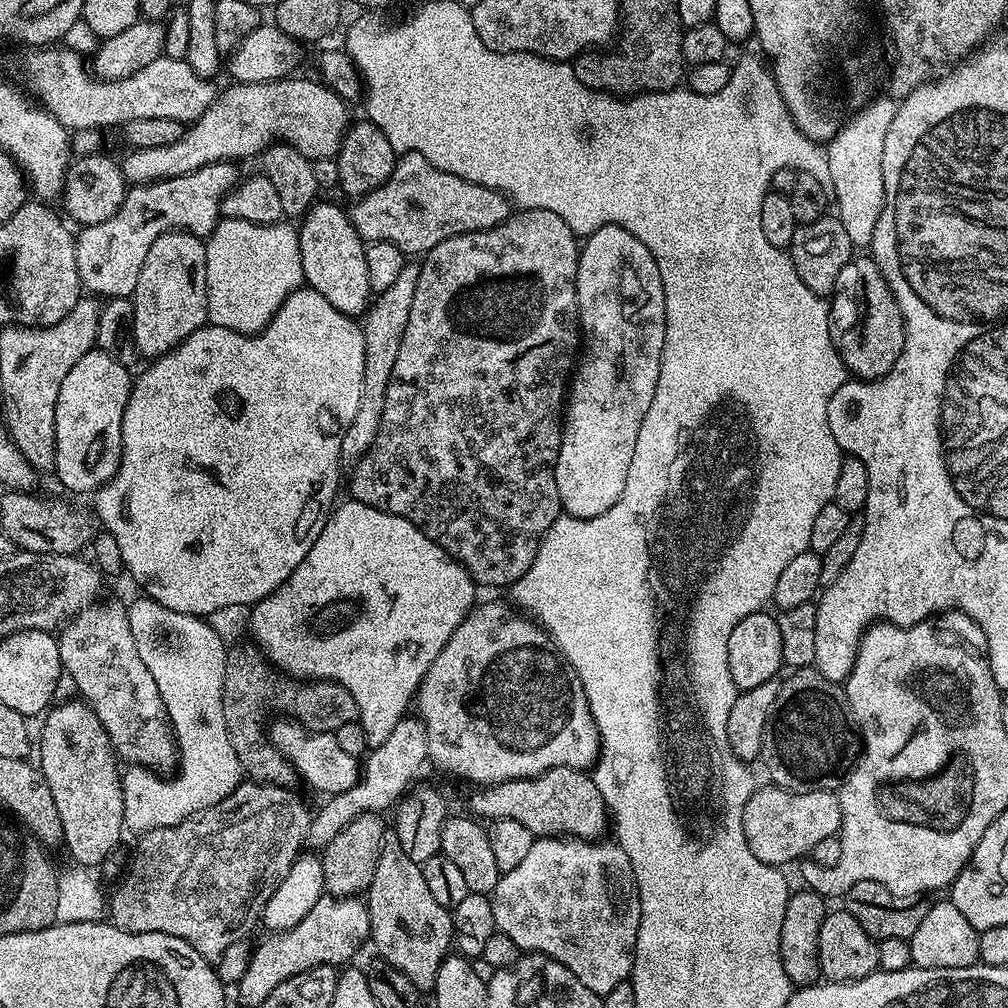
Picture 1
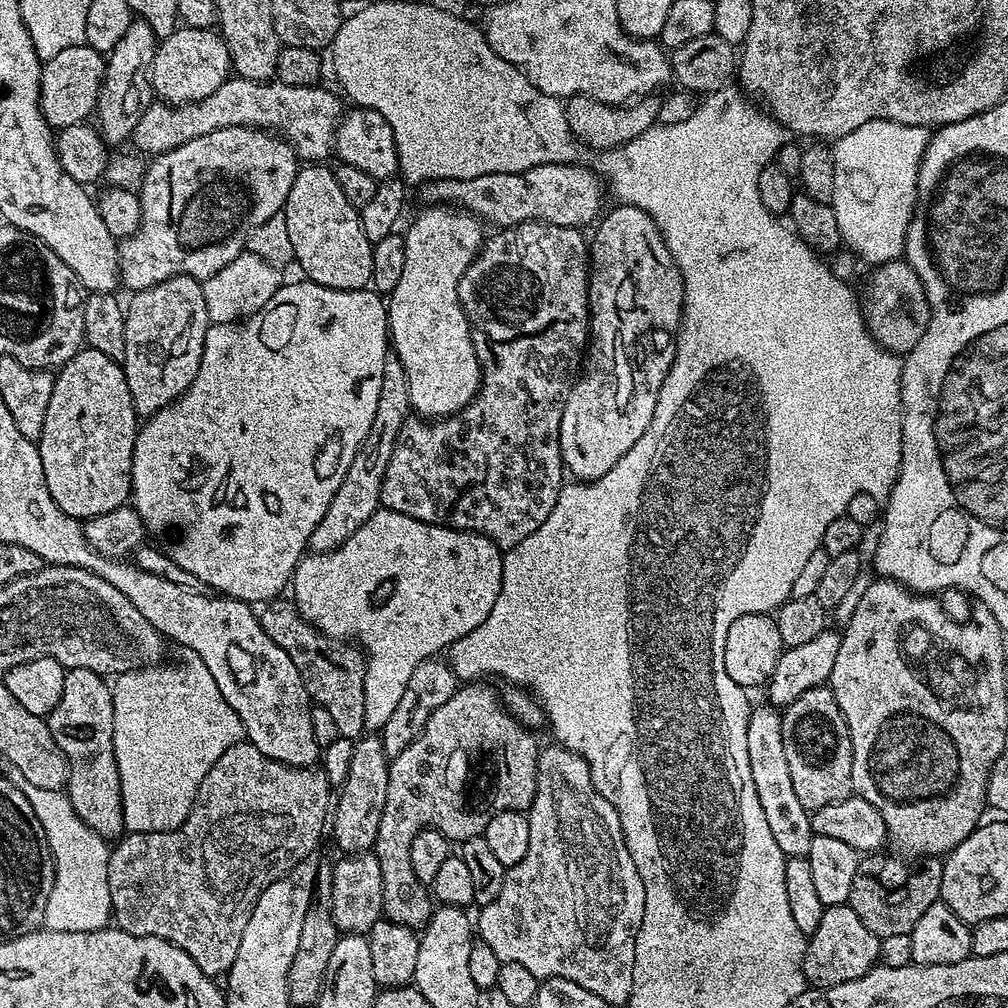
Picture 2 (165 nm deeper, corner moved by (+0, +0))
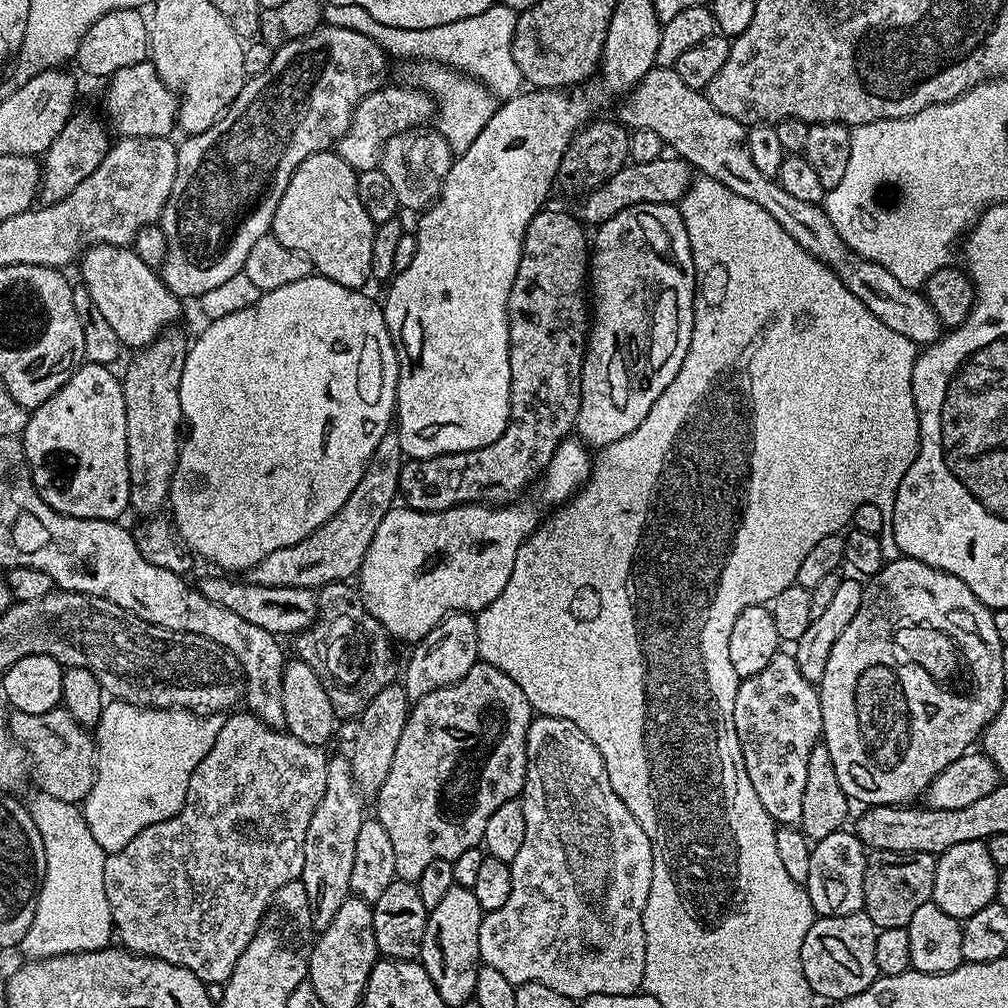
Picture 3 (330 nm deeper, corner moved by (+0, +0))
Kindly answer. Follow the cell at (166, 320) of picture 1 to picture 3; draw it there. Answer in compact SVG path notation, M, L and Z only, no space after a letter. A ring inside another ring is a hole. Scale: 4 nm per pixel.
M165 330L158 339L146 348L139 349L136 356L128 364L128 369L122 372L124 397L126 398L126 458L130 470L131 511L137 512L140 518L151 518L161 511L160 507L168 504L168 491L172 486L172 475L176 473L176 463L180 460L180 419L184 416L185 405L182 403L182 378L184 363L190 347L189 337L184 337L176 330Z

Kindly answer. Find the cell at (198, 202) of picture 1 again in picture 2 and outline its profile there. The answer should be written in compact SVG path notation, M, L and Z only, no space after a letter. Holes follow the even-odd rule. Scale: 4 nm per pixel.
M230 126L202 134L202 138L164 152L151 163L145 167L144 178L138 185L142 206L138 230L132 236L123 237L118 244L120 284L128 287L129 293L141 292L175 276L192 276L203 282L218 274L222 266L230 266L245 251L252 231L282 212L298 171L296 151L283 136L246 126Z

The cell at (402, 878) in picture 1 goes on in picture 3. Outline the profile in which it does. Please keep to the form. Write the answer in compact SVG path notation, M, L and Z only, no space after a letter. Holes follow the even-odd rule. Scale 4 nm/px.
M477 662L468 671L466 678L454 682L450 686L442 686L442 690L434 690L434 694L426 694L426 698L415 701L411 705L408 721L402 730L402 738L398 738L398 750L394 750L394 766L390 766L390 774L386 774L386 782L382 782L382 790L374 798L376 804L375 819L386 826L386 834L390 834L390 842L394 846L394 870L396 879L411 880L415 882L422 878L422 870L430 866L430 862L435 860L455 860L456 853L465 848L475 848L483 841L486 822L490 822L490 814L498 810L507 800L515 800L524 791L526 782L526 770L528 769L528 755L526 746L528 745L528 731L532 725L534 713L526 694L522 694L522 689L514 678L502 674L494 666Z

